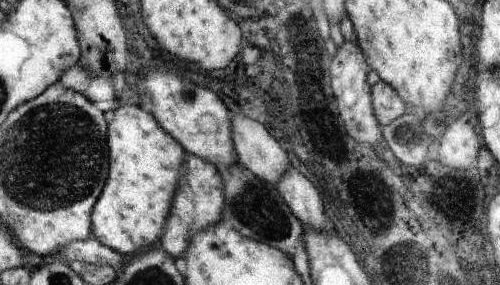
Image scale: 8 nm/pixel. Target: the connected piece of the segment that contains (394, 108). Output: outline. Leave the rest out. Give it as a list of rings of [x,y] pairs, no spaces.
[[[379,80],[373,85],[372,97],[373,112],[376,113],[377,122],[379,122],[381,129],[408,111],[405,101],[401,100],[392,85],[387,84],[384,80]]]

